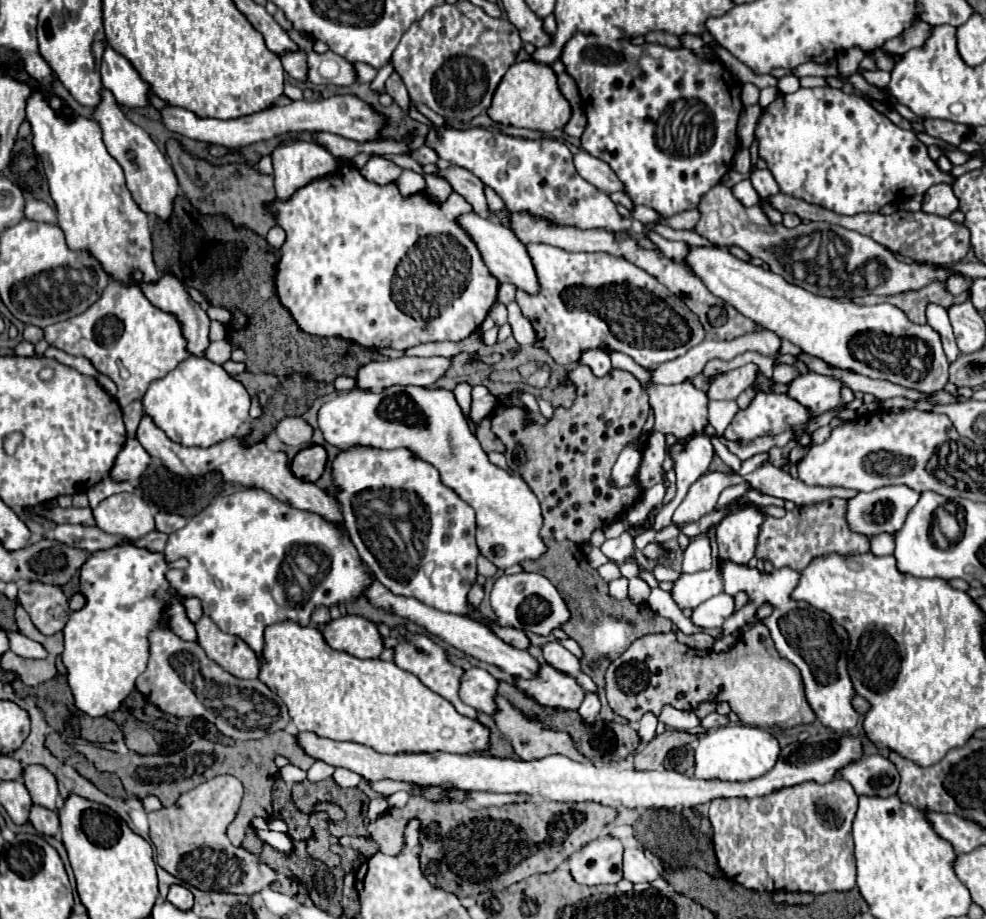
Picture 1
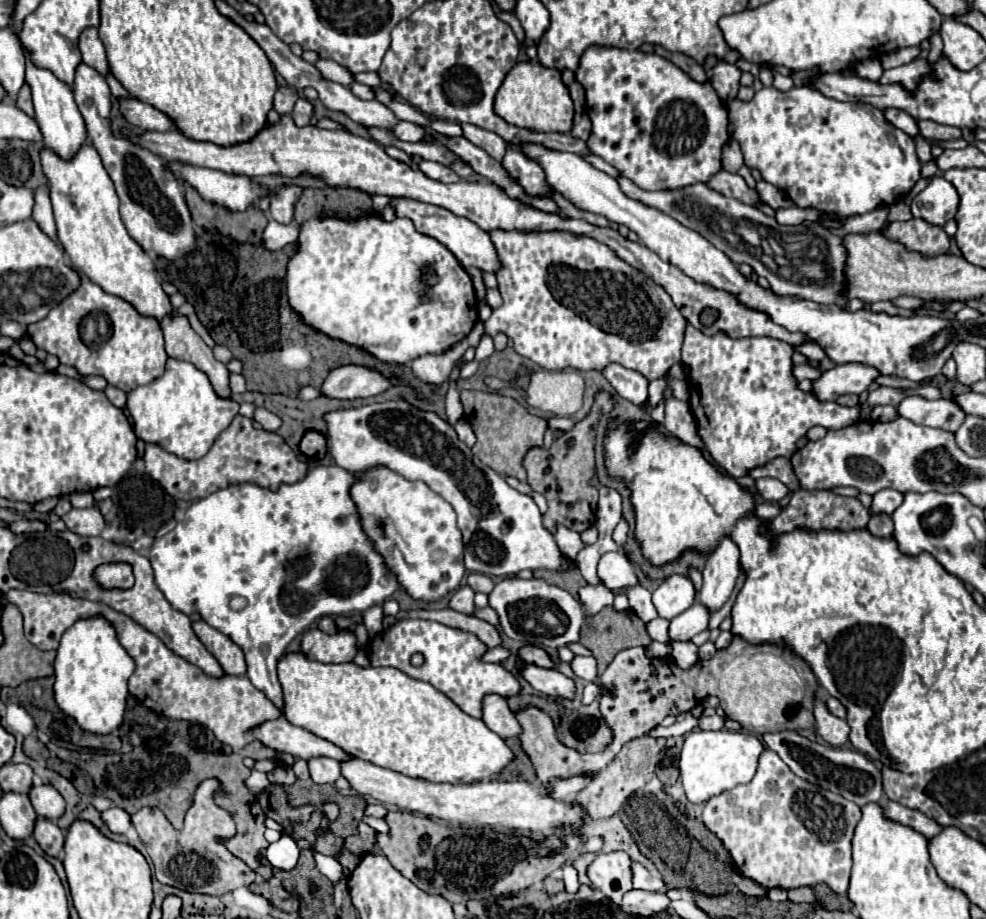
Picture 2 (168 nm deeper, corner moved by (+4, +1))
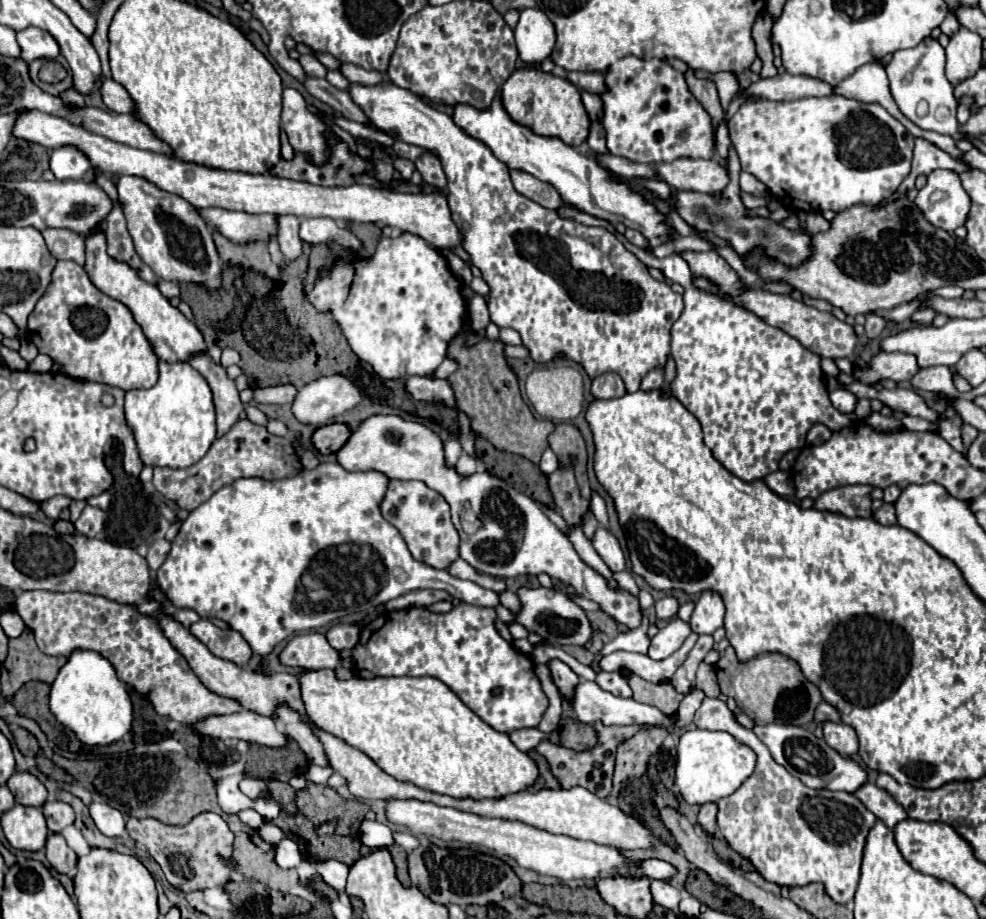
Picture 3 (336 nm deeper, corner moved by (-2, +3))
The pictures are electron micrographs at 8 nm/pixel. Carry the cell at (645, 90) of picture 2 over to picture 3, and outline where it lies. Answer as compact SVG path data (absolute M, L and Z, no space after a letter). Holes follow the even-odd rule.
M624 57L612 63L606 77L606 91L602 95L604 103L604 117L602 125L606 129L606 147L612 155L620 155L632 159L634 163L668 163L672 159L688 157L688 159L712 159L714 157L714 125L710 113L702 107L702 103L690 93L684 75L674 69L666 61L656 59L638 59L638 57Z

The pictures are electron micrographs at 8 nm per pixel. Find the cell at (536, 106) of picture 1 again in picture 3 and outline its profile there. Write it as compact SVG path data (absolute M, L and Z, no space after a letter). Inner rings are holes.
M520 67L502 85L500 99L508 115L516 123L532 129L536 135L560 137L566 145L572 145L572 147L580 147L588 137L590 119L582 105L580 91L576 85L568 83L566 77L544 73L542 69L536 69L536 67Z

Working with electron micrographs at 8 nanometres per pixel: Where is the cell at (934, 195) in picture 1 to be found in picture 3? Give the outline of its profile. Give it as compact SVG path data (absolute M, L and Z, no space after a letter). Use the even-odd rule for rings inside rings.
M936 169L928 175L928 183L918 191L914 203L934 227L948 233L964 225L970 211L970 197L960 177L946 169ZM934 193L944 193L944 197L932 197Z

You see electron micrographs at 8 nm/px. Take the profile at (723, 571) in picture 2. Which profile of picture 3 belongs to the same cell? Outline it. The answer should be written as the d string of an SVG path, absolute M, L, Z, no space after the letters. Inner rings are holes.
M702 591L696 601L696 609L690 617L692 631L698 635L714 633L724 623L724 611L726 611L724 601L720 599L718 593Z

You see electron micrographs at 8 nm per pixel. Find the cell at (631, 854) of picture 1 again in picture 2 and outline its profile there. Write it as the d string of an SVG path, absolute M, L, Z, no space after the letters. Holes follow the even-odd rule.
M632 863L632 873L634 873L634 889L642 889L642 891L650 891L650 893L664 889L662 877L650 873L644 865Z

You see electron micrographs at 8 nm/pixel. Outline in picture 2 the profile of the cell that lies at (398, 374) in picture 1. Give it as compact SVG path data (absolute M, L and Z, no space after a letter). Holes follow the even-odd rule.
M346 365L338 367L328 373L324 383L320 385L320 391L324 397L340 399L340 401L354 401L364 397L374 397L386 387L396 385L396 377L384 377L378 371L370 371L360 365Z

